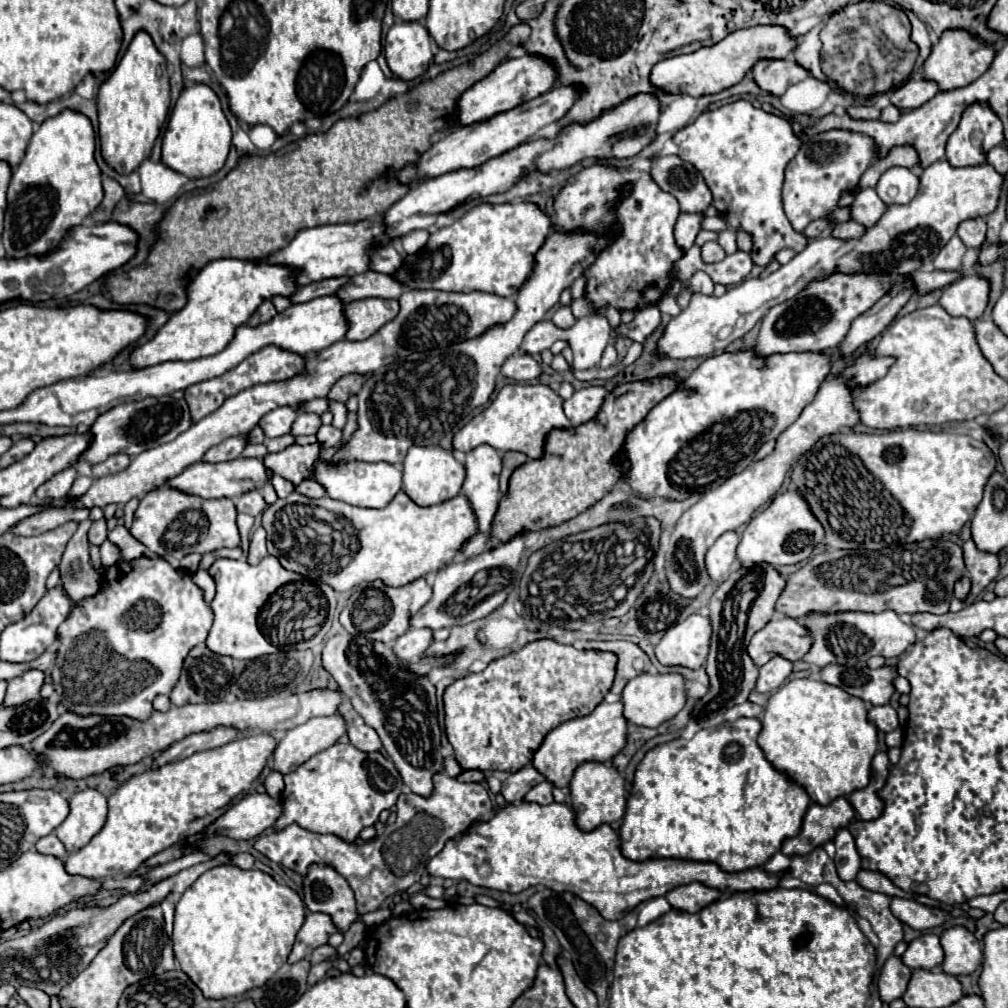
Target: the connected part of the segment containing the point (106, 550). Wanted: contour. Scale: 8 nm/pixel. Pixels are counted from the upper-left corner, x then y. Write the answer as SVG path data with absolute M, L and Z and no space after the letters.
M106 540L101 546L100 546L100 555L101 555L101 563L105 567L109 567L115 563L118 562L120 559L119 549L109 542L109 540Z

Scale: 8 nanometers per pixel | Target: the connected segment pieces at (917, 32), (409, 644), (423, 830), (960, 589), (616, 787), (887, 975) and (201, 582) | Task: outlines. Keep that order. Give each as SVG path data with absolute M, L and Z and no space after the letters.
M907 10L907 16L909 16L911 26L913 26L913 42L919 46L919 58L917 58L917 64L915 64L915 72L917 72L931 52L931 40L929 40L927 26L911 10Z
M411 628L397 638L393 650L395 654L399 654L399 658L407 662L417 662L423 656L423 652L431 646L431 642L433 642L431 628Z
M437 772L433 774L431 796L425 798L411 792L399 794L397 818L377 838L371 838L367 842L347 842L335 834L315 834L291 824L281 832L267 832L259 836L255 842L255 850L271 858L273 862L295 870L301 876L307 876L311 864L327 864L329 868L337 870L353 888L359 914L367 914L377 910L387 896L407 890L415 882L419 882L429 864L425 860L439 854L447 838L455 838L463 830L467 830L467 826L471 826L475 818L487 818L491 810L493 802L483 784L457 782L445 772Z
M963 576L957 584L955 584L955 596L963 602L971 592L971 578L969 576Z
M585 762L579 766L569 782L569 798L571 808L575 814L575 824L581 830L595 830L601 824L611 824L615 820L621 820L625 814L625 780L617 772L615 766L603 764L603 762Z
M899 956L887 958L887 962L881 968L879 976L879 996L883 1002L891 1002L895 998L901 998L907 990L907 984L911 980L913 970L907 968Z
M195 570L193 574L191 574L191 580L203 590L203 598L207 600L207 602L211 602L211 598L215 596L215 582L213 582L213 578L205 572L205 570Z

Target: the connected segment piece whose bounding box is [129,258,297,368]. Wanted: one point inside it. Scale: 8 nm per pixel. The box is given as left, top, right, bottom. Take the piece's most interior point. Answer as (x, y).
(223, 294)

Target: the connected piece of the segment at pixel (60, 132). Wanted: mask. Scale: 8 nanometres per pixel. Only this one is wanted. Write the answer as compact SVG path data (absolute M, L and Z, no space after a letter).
M63 110L39 126L7 190L3 244L9 258L53 250L71 226L79 226L101 204L101 170L93 154L95 130L85 114Z

